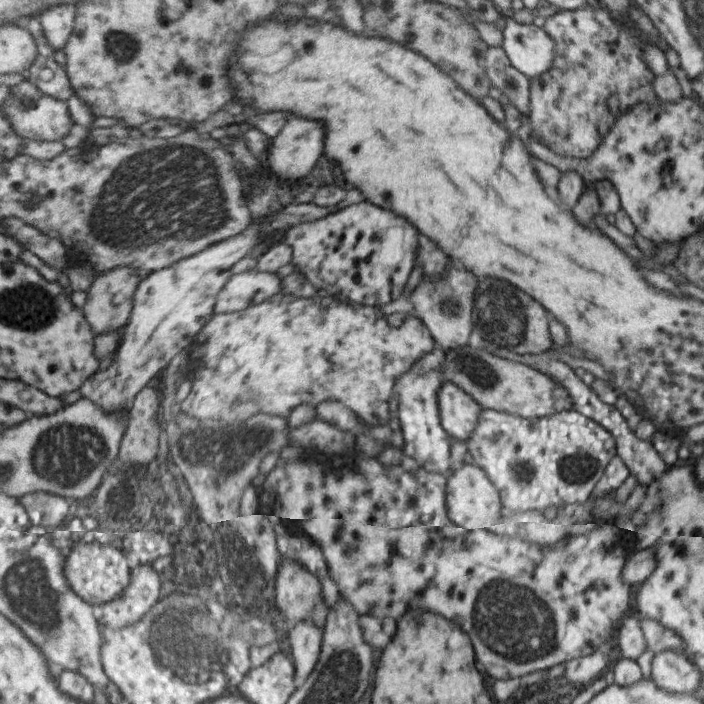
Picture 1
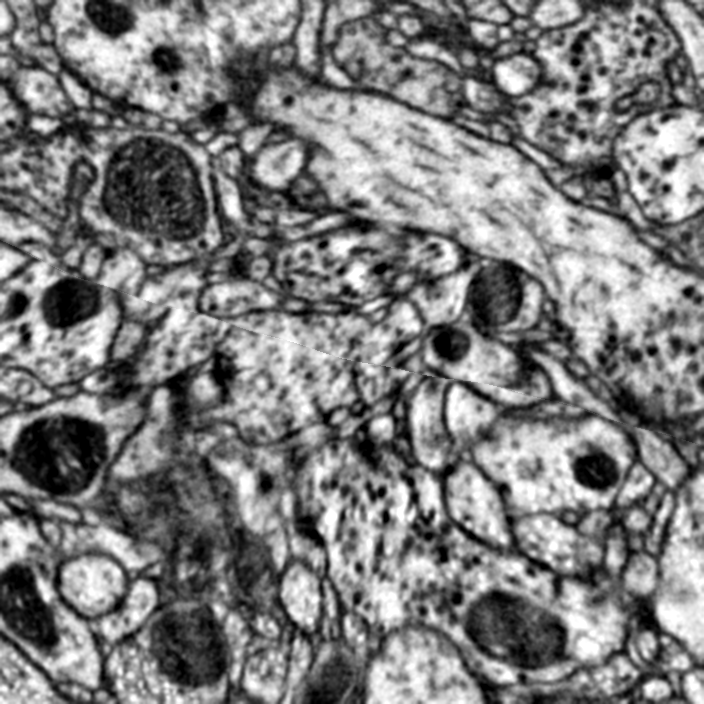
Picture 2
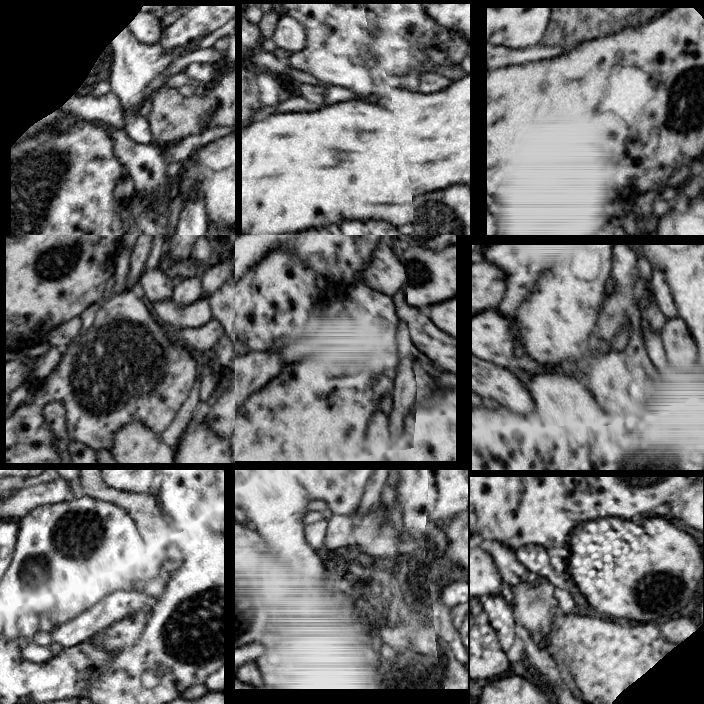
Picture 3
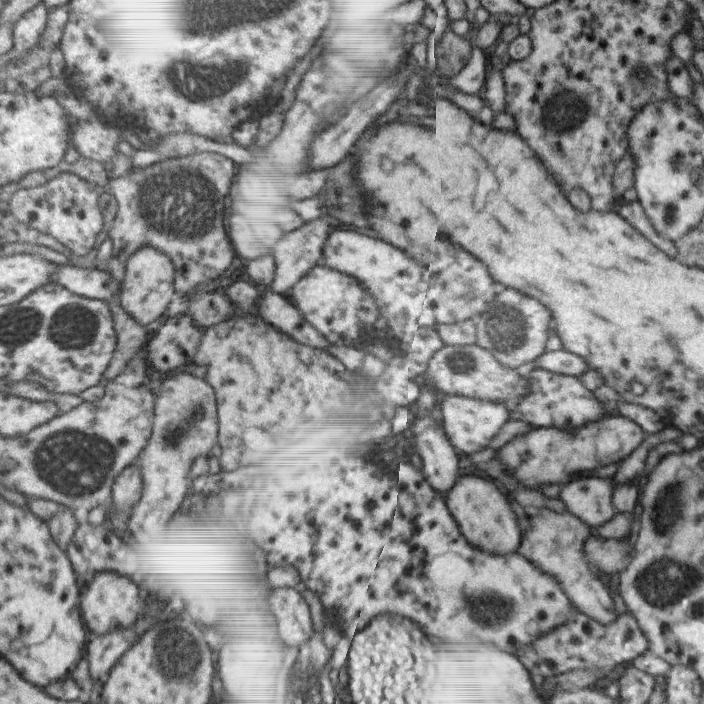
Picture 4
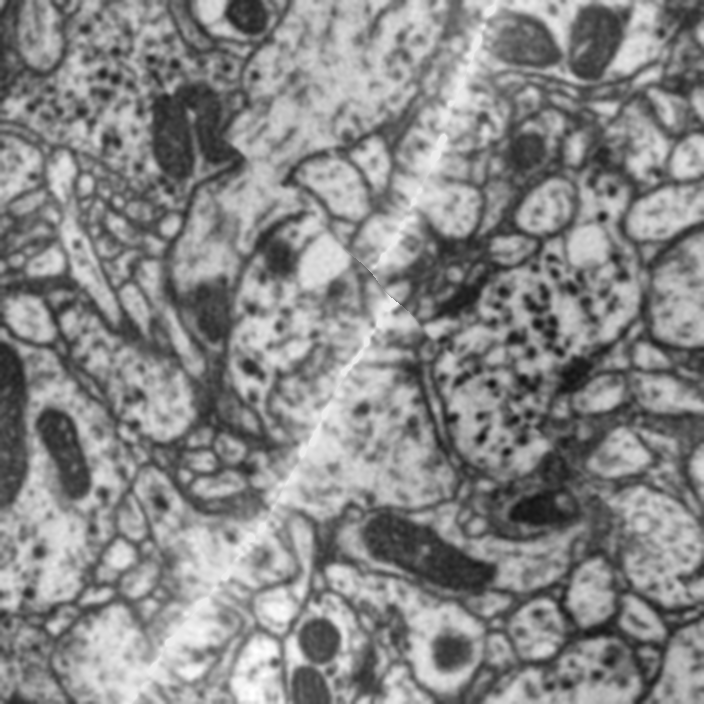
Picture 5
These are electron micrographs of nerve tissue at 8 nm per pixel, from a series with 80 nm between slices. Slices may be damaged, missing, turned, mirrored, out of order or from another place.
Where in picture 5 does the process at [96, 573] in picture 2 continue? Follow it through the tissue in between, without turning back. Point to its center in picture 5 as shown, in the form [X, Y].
[592, 599]

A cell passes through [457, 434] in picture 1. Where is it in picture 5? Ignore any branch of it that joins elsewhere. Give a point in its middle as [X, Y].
[453, 211]

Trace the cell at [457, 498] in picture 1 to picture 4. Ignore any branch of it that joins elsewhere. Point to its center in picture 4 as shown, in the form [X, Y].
[486, 520]

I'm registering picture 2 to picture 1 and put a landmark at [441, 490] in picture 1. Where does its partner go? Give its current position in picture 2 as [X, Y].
[436, 486]

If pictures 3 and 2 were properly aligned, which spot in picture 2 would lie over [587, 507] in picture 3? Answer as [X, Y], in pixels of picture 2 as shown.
[426, 621]

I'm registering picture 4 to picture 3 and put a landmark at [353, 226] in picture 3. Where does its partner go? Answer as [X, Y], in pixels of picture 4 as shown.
[450, 256]

